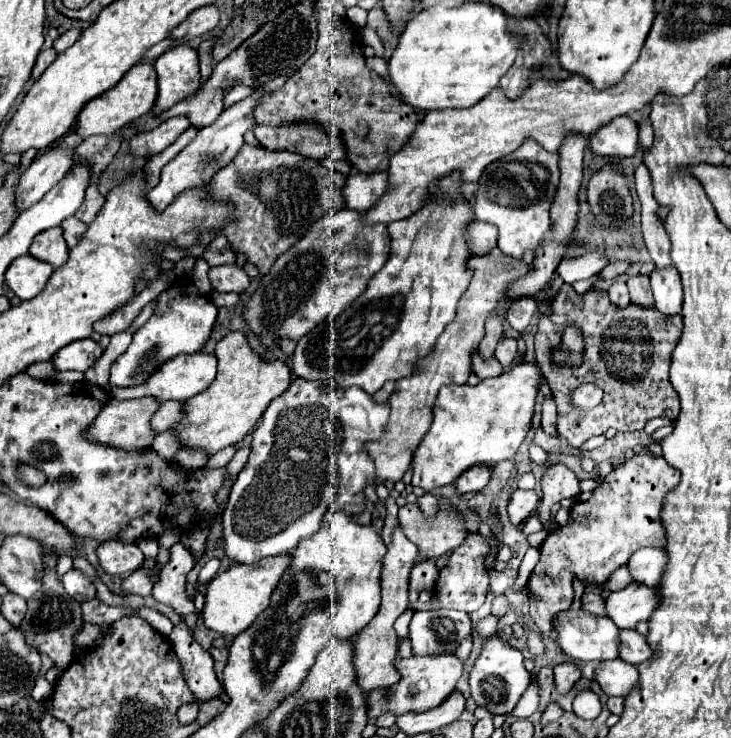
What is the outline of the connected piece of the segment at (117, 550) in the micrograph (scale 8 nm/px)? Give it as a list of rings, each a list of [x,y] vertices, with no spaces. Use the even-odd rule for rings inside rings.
[[[101,544],[97,556],[101,567],[114,576],[134,572],[144,562],[144,554],[136,544]]]

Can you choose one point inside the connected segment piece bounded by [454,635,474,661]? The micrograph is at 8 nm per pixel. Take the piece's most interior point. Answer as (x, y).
(464, 650)

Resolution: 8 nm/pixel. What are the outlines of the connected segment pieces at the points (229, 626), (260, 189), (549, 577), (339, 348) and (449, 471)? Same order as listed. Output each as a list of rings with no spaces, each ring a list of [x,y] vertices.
[[[280,554],[264,558],[252,564],[234,564],[226,572],[214,576],[206,590],[206,602],[202,608],[204,624],[224,636],[238,636],[248,630],[256,618],[270,606],[272,592],[280,584],[284,572],[292,564],[292,554]]]
[[[244,144],[238,156],[212,178],[216,196],[232,196],[232,200],[236,200],[236,216],[240,216],[240,220],[228,224],[222,232],[228,238],[230,250],[242,254],[246,262],[254,264],[260,274],[266,276],[278,256],[300,242],[310,226],[346,208],[346,178],[346,174],[326,170],[320,160],[312,160],[298,152],[272,152]]]
[[[636,454],[634,458],[626,460],[618,468],[614,468],[592,492],[590,500],[586,502],[576,502],[570,510],[570,520],[566,526],[560,526],[558,532],[548,534],[546,542],[540,546],[540,562],[530,574],[528,580],[528,590],[530,596],[540,596],[542,600],[538,604],[530,604],[530,618],[538,626],[540,634],[548,636],[552,632],[552,616],[556,610],[568,610],[574,602],[574,588],[572,580],[580,578],[584,584],[596,584],[604,586],[608,578],[618,570],[620,566],[628,564],[628,558],[632,552],[646,548],[646,546],[666,546],[666,530],[660,518],[660,512],[664,508],[664,500],[670,490],[680,480],[680,472],[666,464],[664,458],[654,458],[652,454]]]
[[[451,174],[439,180],[437,187],[442,190],[440,198],[430,200],[418,214],[388,224],[392,246],[386,264],[370,278],[366,292],[362,292],[338,318],[330,320],[330,324],[328,320],[318,324],[312,332],[300,338],[290,362],[292,374],[304,380],[330,380],[340,384],[340,388],[360,386],[364,392],[374,394],[386,380],[410,376],[416,368],[416,360],[434,350],[440,334],[454,320],[456,306],[470,284],[466,260],[472,256],[472,252],[466,244],[466,224],[474,220],[474,210],[458,188],[461,183],[460,174]]]
[[[518,360],[498,378],[482,380],[476,386],[444,386],[434,404],[434,422],[420,440],[412,458],[412,486],[432,492],[446,486],[472,464],[498,464],[514,458],[530,432],[536,394],[544,376],[538,362]]]

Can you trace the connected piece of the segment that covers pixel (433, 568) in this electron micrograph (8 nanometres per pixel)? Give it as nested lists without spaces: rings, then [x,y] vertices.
[[[422,558],[410,572],[410,594],[416,596],[420,590],[434,590],[438,580],[438,566],[432,558]]]

